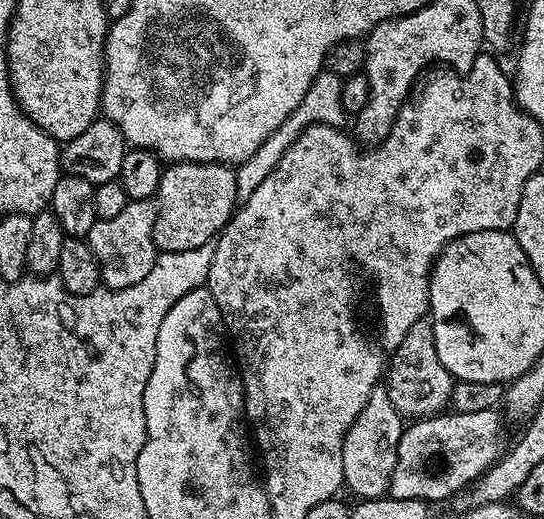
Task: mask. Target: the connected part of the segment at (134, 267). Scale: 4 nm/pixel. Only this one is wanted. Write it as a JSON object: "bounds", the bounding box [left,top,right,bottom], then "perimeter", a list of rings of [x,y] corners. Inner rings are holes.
{"bounds":[87,198,158,290],"perimeter":[[[143,198],[137,202],[129,200],[121,214],[111,220],[97,220],[90,228],[87,241],[98,260],[100,281],[107,289],[121,290],[134,284],[142,284],[154,268],[158,251],[154,244],[154,220],[156,219],[155,201]]]}

